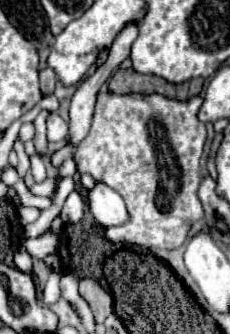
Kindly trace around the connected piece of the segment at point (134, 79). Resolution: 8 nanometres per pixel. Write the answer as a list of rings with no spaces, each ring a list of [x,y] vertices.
[[[115,69],[109,79],[109,91],[113,93],[153,91],[153,93],[161,93],[167,97],[175,97],[175,99],[189,99],[189,95],[201,93],[201,87],[203,87],[203,79],[193,79],[183,85],[173,85],[155,75],[141,75],[135,69]]]

